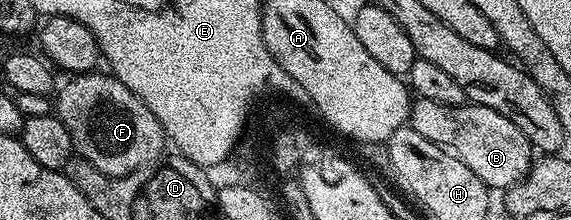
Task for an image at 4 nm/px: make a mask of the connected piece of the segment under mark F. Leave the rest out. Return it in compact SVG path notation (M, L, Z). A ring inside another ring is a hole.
M93 70L83 74L73 75L59 85L54 96L54 112L60 121L70 130L70 138L75 155L81 156L86 162L90 162L102 174L107 176L125 176L134 170L153 163L156 156L166 145L164 127L150 114L150 110L132 91L116 76L107 71Z

